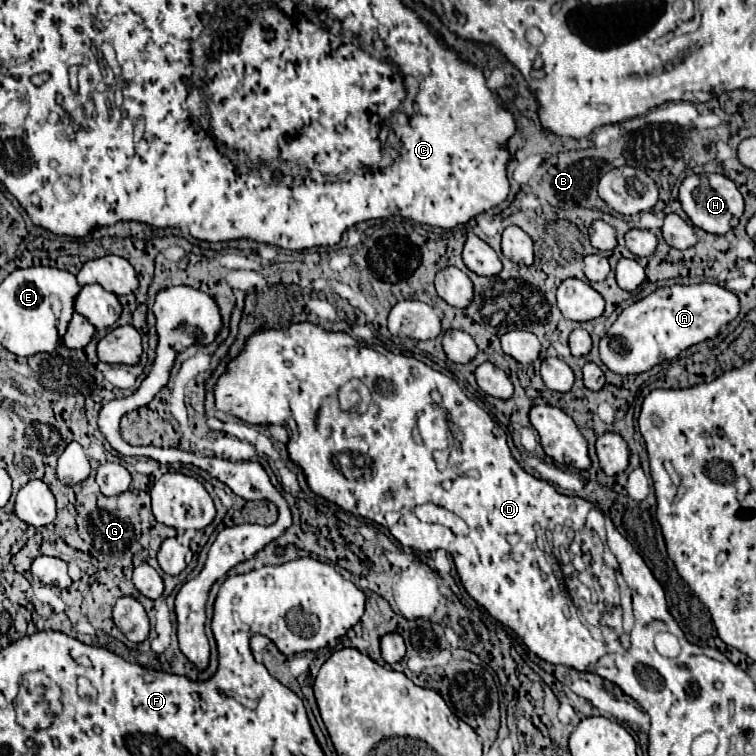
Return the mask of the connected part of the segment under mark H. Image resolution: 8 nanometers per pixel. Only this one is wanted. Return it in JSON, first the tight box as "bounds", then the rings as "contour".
{"bounds":[679,174,745,236],"contour":[[[721,174],[687,176],[679,188],[679,202],[697,228],[703,228],[709,234],[719,234],[719,236],[737,228],[737,224],[745,212],[745,202],[743,202],[741,192],[737,190],[735,182],[731,182],[727,176],[721,176]]]}

